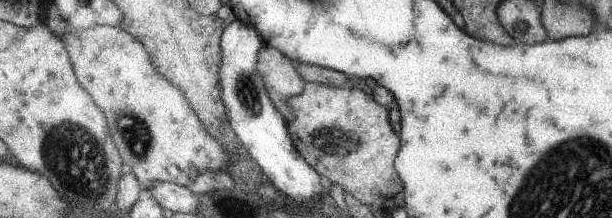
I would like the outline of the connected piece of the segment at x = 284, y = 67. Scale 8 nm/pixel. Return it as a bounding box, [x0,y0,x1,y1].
[256,46,305,123]

